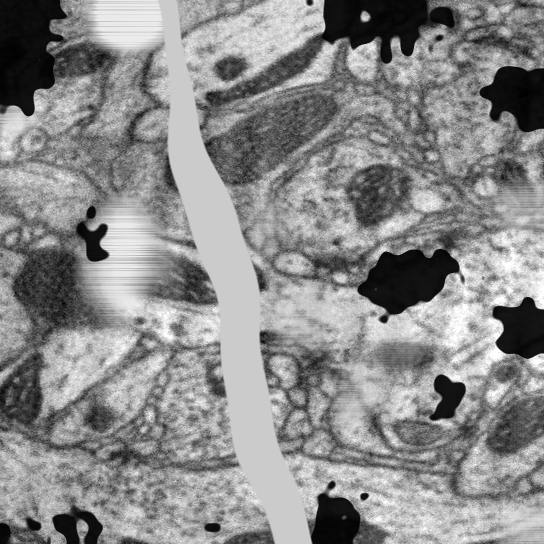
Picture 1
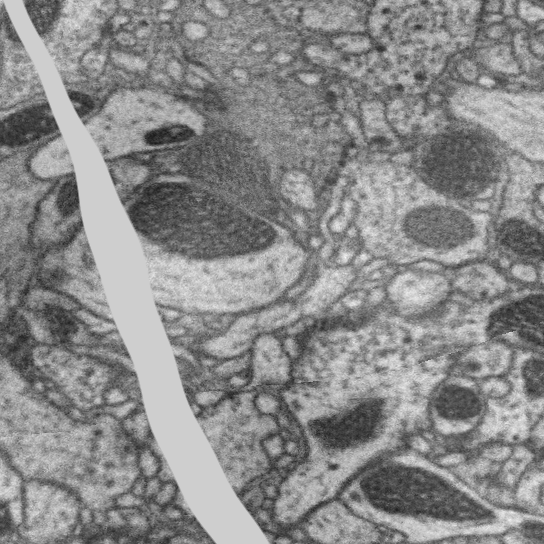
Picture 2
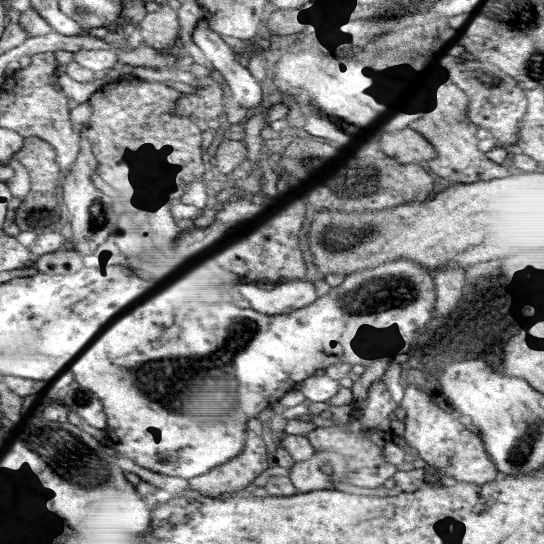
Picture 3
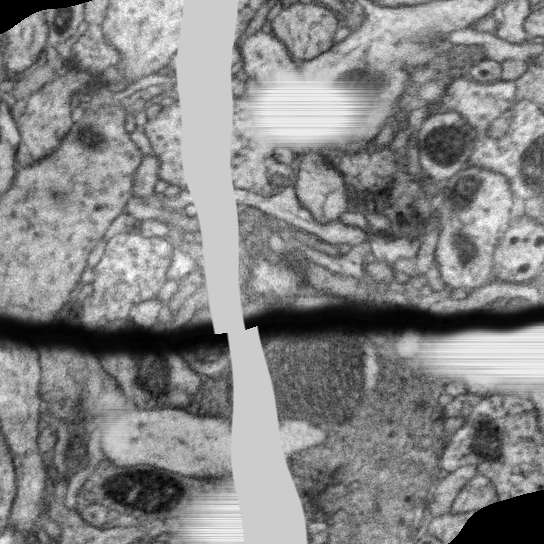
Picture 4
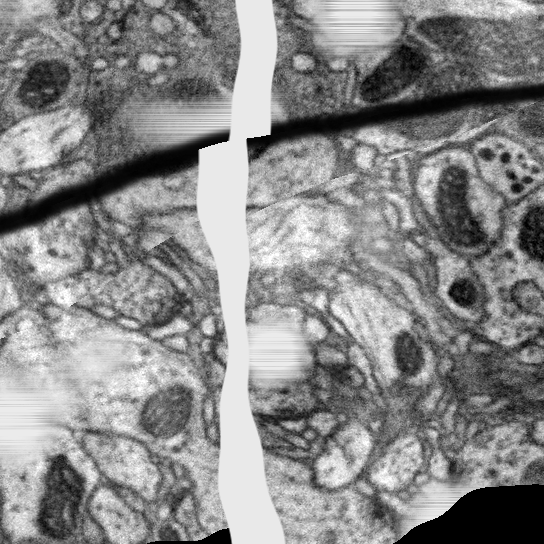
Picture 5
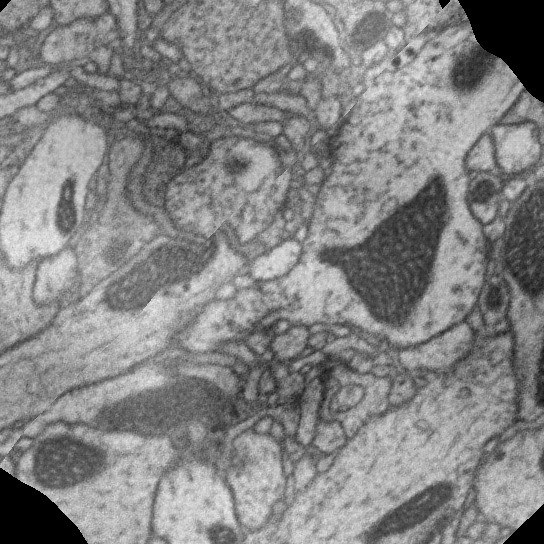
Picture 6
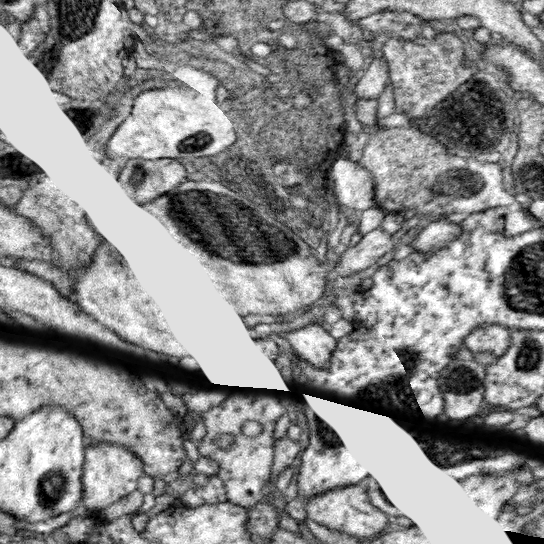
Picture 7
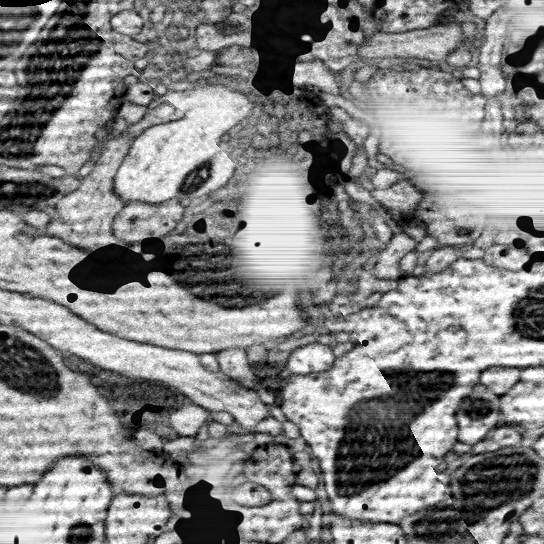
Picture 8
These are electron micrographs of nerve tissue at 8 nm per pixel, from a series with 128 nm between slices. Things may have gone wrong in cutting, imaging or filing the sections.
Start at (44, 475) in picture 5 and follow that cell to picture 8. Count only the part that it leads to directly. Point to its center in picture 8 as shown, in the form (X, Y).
(62, 528)

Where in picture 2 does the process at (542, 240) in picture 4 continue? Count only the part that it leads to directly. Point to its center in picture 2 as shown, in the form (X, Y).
(482, 281)

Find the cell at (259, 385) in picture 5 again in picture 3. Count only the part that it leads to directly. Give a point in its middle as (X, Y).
(307, 476)

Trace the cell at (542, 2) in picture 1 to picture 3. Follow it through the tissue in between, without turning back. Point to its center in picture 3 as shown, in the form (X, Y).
(42, 2)

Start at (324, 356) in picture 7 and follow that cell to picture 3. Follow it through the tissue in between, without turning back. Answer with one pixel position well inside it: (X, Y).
(289, 296)

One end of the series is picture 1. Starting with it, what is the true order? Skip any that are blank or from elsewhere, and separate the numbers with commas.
1, 3, 6, 8, 7, 2, 4, 5

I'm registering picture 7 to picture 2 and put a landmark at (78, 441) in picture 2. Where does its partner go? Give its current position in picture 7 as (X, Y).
(131, 417)

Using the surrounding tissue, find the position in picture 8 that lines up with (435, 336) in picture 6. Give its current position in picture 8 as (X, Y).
(372, 510)

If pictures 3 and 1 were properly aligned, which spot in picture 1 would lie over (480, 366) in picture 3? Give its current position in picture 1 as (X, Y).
(73, 347)

